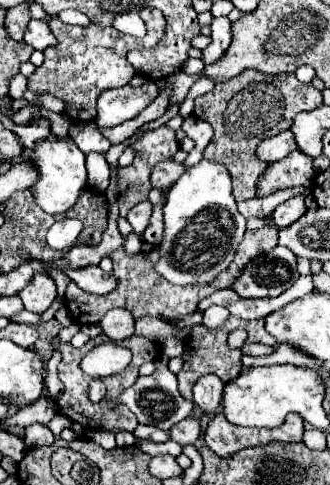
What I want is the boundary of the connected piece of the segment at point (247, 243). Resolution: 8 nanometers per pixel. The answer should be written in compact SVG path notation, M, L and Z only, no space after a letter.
M267 216L265 222L267 222L265 228L247 230L247 232L245 232L245 238L241 240L241 246L237 246L235 266L237 266L239 270L243 270L243 266L245 266L249 260L253 260L257 254L267 252L267 250L271 250L271 248L277 246L279 228L275 226L275 222L273 222L271 216Z

